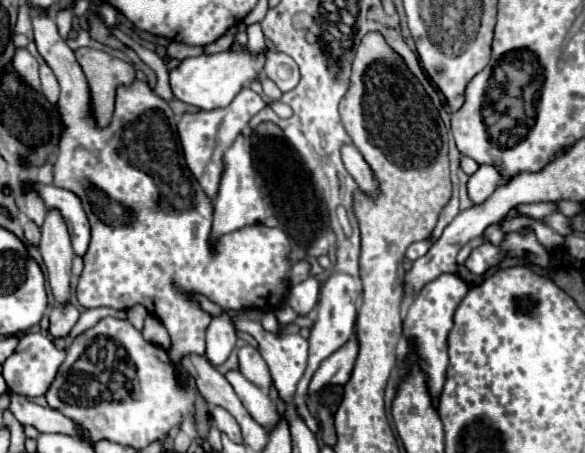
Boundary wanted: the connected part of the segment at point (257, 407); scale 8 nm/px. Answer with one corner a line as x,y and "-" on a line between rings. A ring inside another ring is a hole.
229,370
225,372
227,382
233,386
235,394
239,396
239,400
243,402
243,406
249,410
249,414
265,428
273,428
277,424
277,420
281,418
275,410
275,404
269,400
267,394
263,394
255,384
251,384
249,380
243,378
243,374
239,370

